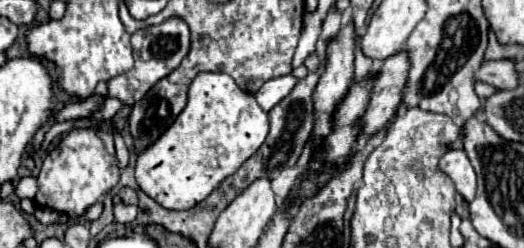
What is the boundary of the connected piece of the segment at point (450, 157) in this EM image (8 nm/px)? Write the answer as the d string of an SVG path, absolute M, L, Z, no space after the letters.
M449 149L441 157L439 167L443 173L447 173L451 177L451 181L455 183L455 187L463 195L463 199L471 203L475 199L475 191L477 191L477 173L471 167L467 153L457 151L457 149Z

